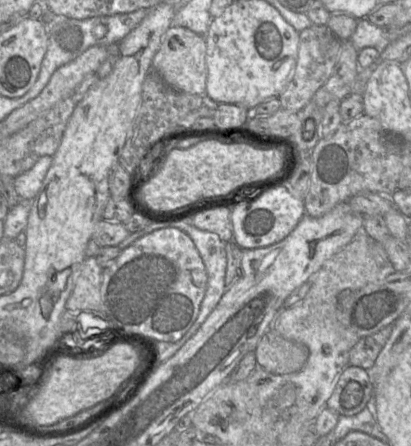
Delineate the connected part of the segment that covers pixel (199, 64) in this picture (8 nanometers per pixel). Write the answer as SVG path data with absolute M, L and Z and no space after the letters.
M171 25L161 39L151 66L170 87L188 94L205 95L207 79L205 36L182 26Z

